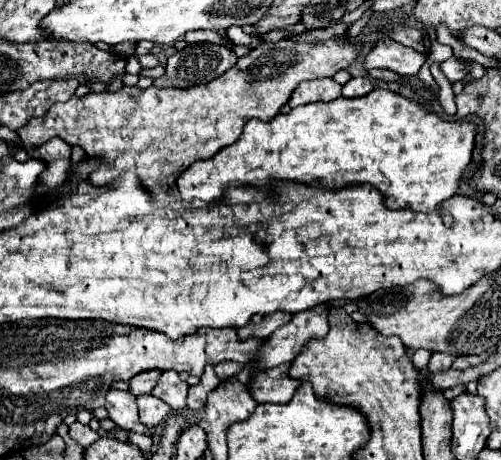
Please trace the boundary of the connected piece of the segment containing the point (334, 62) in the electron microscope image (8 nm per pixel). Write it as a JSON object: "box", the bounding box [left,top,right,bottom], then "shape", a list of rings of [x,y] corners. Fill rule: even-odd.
{"box":[18,31,362,205],"shape":[[[348,31],[342,35],[336,35],[328,41],[310,41],[300,43],[292,39],[284,39],[274,45],[260,45],[252,49],[246,57],[240,57],[238,63],[216,77],[214,81],[190,89],[158,89],[156,85],[150,85],[148,89],[138,87],[124,87],[116,93],[104,91],[104,93],[90,93],[84,97],[72,97],[66,103],[52,105],[46,113],[46,117],[32,119],[28,125],[18,129],[20,143],[24,147],[42,145],[52,137],[62,137],[68,145],[80,145],[86,155],[100,155],[102,165],[90,175],[90,181],[98,187],[108,185],[116,177],[120,177],[126,171],[132,171],[140,177],[142,185],[154,193],[154,201],[158,205],[168,205],[180,199],[180,191],[176,189],[176,179],[192,161],[208,159],[218,149],[234,143],[246,121],[260,119],[260,121],[272,121],[280,109],[288,103],[292,91],[308,79],[320,79],[320,77],[334,77],[340,69],[346,69],[352,65],[352,61],[360,55],[362,43],[348,37]]]}

